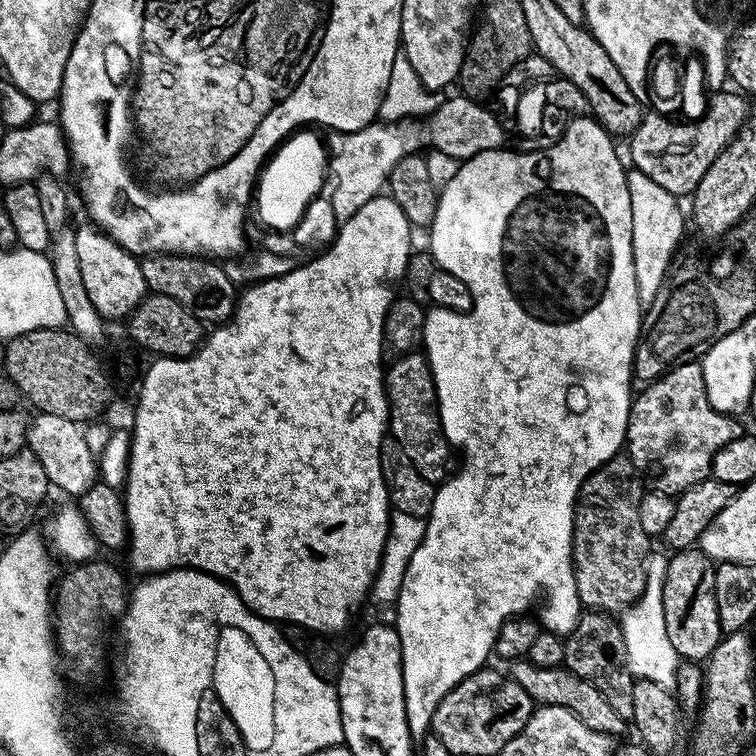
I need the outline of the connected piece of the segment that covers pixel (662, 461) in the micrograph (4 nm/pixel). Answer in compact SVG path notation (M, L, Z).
M699 363L679 364L671 372L651 381L644 393L637 395L632 402L632 413L628 415L628 434L626 437L626 455L634 462L643 483L653 492L679 494L690 486L709 479L712 471L712 459L722 446L729 444L742 434L740 420L714 410L710 406L704 370Z

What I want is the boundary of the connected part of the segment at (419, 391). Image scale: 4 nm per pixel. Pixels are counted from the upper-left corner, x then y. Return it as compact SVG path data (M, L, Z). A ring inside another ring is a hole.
M419 351L397 356L389 363L384 377L388 393L388 428L391 439L406 450L406 458L431 484L439 485L445 479L444 463L448 460L450 445L440 425L440 403L436 400L436 387L427 355Z

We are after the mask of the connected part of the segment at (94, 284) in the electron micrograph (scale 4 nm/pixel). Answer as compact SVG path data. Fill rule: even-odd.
M84 222L81 228L75 229L76 245L78 246L78 262L82 266L82 283L86 286L86 295L90 298L90 302L94 302L94 310L98 310L98 314L104 317L105 321L112 320L123 321L132 315L139 308L144 297L149 295L146 286L146 278L142 278L142 266L140 260L133 256L122 246L118 246L118 242L114 242L108 236L105 236L95 224Z

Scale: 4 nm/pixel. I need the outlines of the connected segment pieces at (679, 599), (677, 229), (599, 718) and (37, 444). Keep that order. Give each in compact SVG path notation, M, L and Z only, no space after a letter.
M699 547L681 548L667 557L664 566L664 585L662 586L662 614L666 614L666 635L670 637L670 646L674 646L676 655L684 662L704 662L712 651L720 645L722 633L718 618L718 598L714 590L716 564L700 551Z
M632 170L628 172L630 210L632 211L632 249L634 250L634 278L638 282L638 298L641 309L648 309L658 298L664 280L673 267L672 255L684 236L686 212L680 209L681 201L670 190L662 190L654 178Z
M527 658L515 661L511 668L511 679L516 680L518 686L522 686L526 690L526 694L530 694L530 698L537 705L562 706L566 710L570 710L570 714L574 714L578 718L578 722L586 722L586 726L590 726L590 730L598 730L613 738L619 738L623 734L624 728L626 728L625 720L620 717L618 710L614 710L614 706L610 706L606 697L598 694L598 690L594 690L594 686L590 686L590 682L586 682L586 678L578 678L578 674L568 671L563 666L556 668L536 666Z
M40 412L31 417L28 425L27 451L42 462L42 470L46 470L46 478L53 489L65 492L68 496L79 498L90 490L98 480L97 453L86 446L84 428L70 418L58 418L58 414Z

